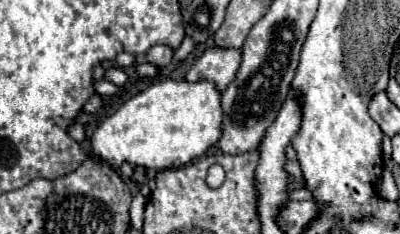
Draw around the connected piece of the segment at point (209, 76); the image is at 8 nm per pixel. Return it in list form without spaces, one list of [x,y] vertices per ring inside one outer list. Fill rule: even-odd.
[[[208,49],[186,73],[186,81],[210,81],[218,91],[224,91],[238,71],[240,55],[236,49]]]

